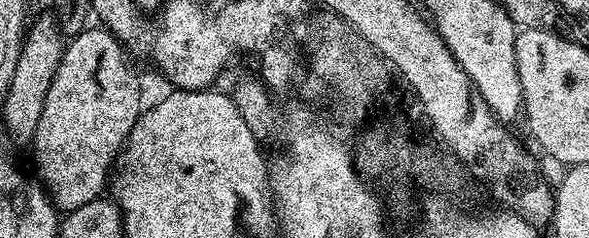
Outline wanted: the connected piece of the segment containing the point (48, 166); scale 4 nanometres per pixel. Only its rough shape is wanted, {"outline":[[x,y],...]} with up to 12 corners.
{"outline":[[66,43],[31,141],[65,214],[106,191],[143,111],[125,45]]}

